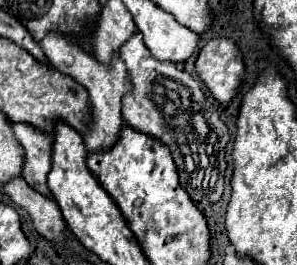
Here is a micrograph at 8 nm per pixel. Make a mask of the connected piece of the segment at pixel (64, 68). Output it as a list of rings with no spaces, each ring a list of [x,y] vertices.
[[[47,34],[39,46],[43,48],[43,52],[47,54],[49,62],[63,74],[71,76],[75,82],[79,82],[81,86],[87,88],[89,92],[89,100],[91,100],[91,110],[93,110],[93,120],[89,124],[89,130],[85,132],[83,140],[87,146],[87,152],[91,150],[103,150],[103,146],[111,146],[111,142],[115,142],[115,138],[119,138],[119,130],[123,126],[123,118],[121,118],[121,98],[123,94],[127,94],[127,90],[131,90],[131,82],[127,78],[127,70],[125,64],[121,60],[121,56],[117,54],[111,62],[111,66],[103,66],[101,62],[97,62],[91,54],[87,54],[85,50],[81,50],[71,36],[63,36],[63,34]]]

